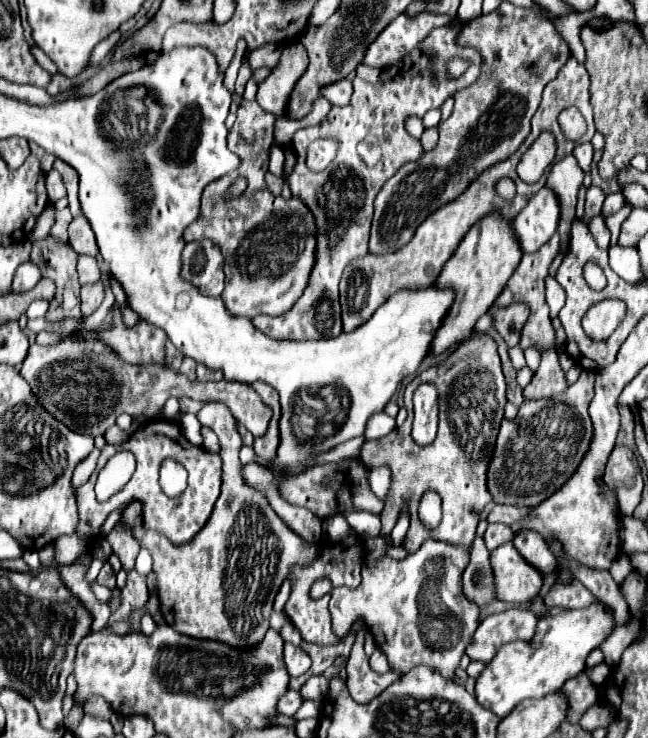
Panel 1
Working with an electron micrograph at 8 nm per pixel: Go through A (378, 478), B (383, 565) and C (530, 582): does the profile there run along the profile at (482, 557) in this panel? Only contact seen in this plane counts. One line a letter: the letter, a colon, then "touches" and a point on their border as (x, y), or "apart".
A: apart
B: touches (462, 581)
C: touches (492, 576)

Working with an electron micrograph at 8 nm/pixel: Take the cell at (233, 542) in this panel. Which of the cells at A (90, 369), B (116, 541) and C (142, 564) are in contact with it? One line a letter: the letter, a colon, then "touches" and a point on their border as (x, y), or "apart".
A: touches (226, 405)
B: touches (135, 538)
C: touches (148, 551)

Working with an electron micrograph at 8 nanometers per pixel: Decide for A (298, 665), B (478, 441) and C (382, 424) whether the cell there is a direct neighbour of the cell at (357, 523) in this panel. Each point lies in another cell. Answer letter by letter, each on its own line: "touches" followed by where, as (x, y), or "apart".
A: apart
B: touches (380, 523)
C: apart

